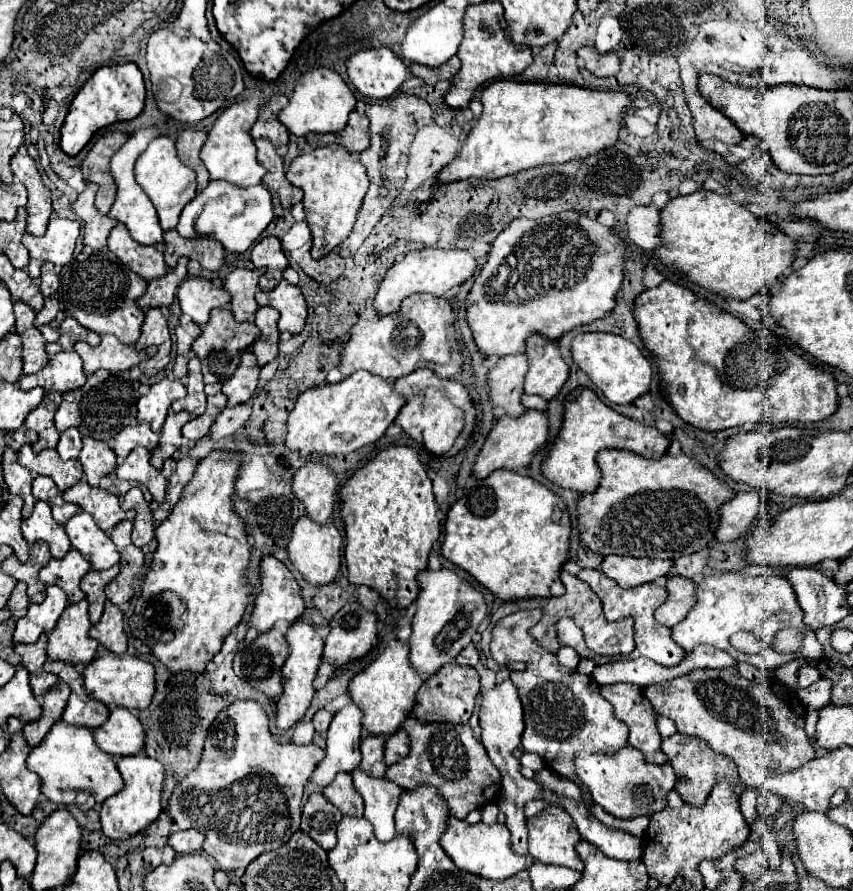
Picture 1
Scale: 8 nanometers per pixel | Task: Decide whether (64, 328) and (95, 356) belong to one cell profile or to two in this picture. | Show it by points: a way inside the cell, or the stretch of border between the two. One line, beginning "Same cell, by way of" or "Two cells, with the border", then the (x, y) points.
Two cells, with the border (74, 350), (74, 346), (79, 341), (84, 341), (86, 344), (92, 345), (93, 347), (98, 347), (100, 343), (100, 336)

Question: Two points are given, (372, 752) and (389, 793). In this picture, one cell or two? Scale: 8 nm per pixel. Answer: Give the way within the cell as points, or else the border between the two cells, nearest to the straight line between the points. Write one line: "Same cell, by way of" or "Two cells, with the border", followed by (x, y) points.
Two cells, with the border (359, 768), (361, 768), (361, 771), (363, 773), (369, 775), (369, 777), (384, 778)

